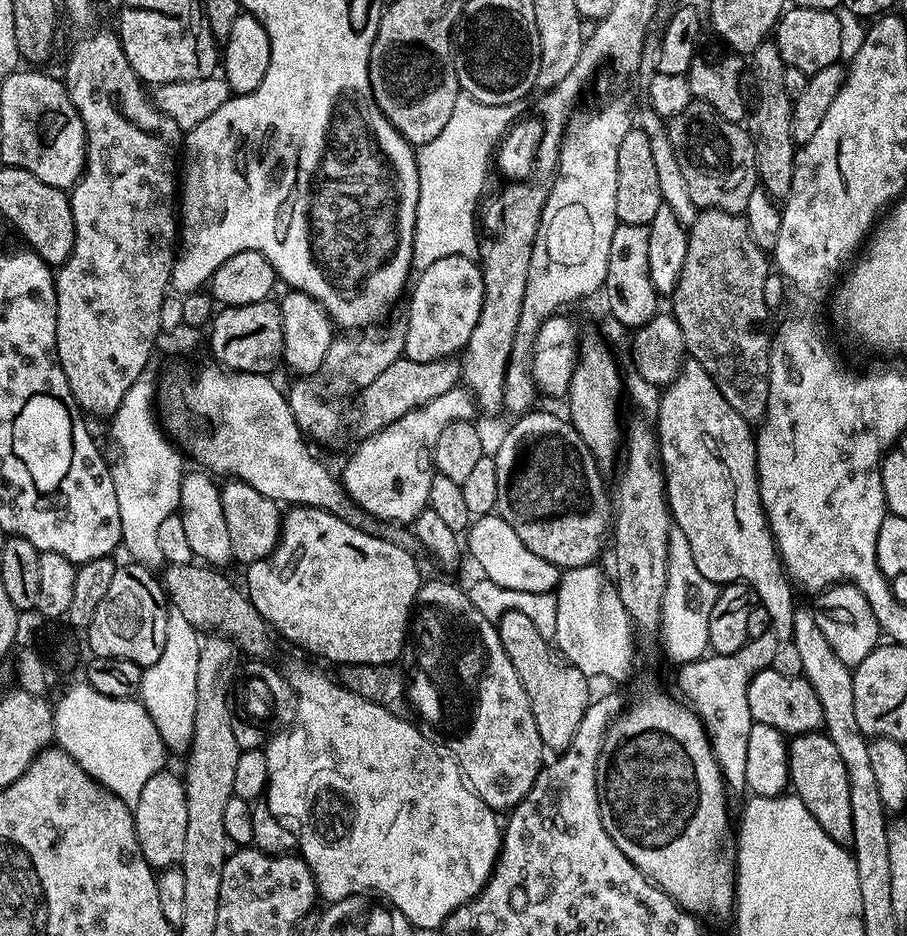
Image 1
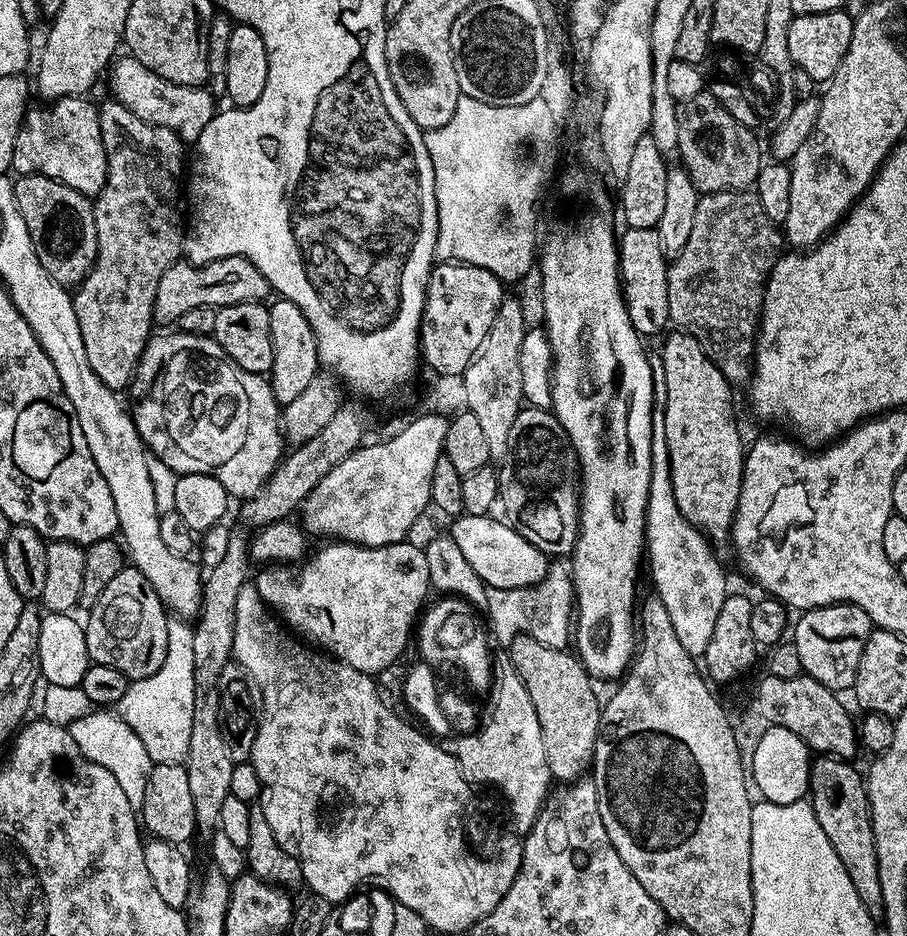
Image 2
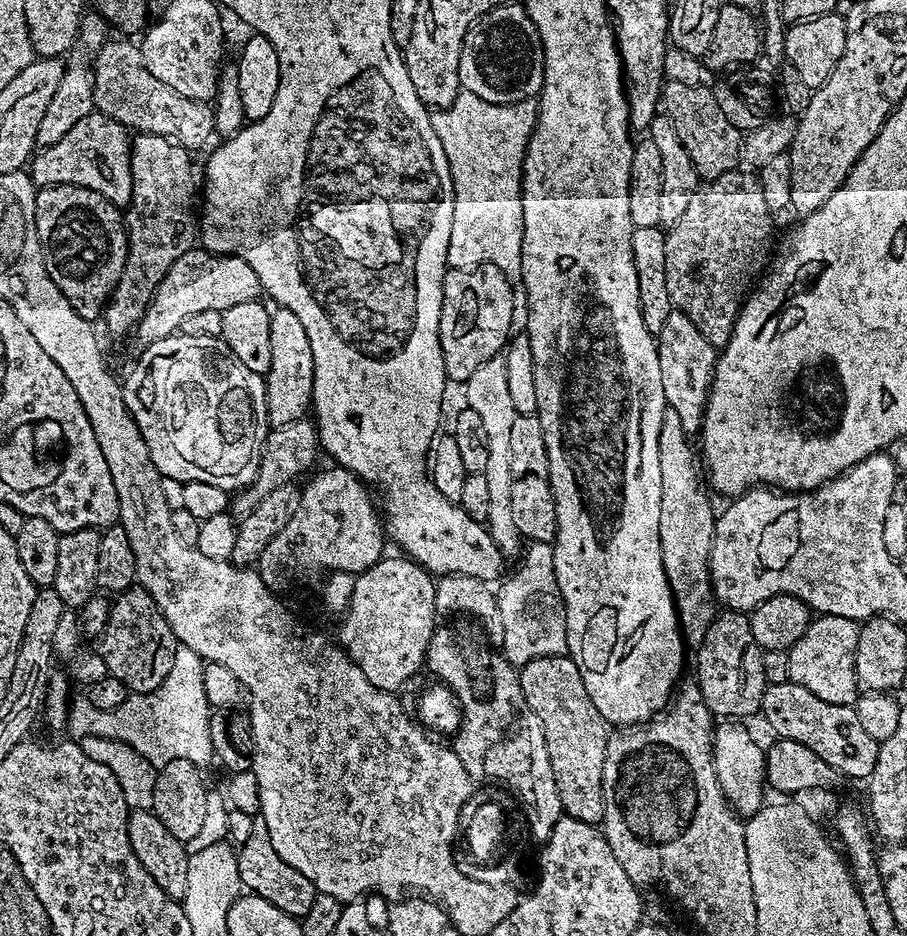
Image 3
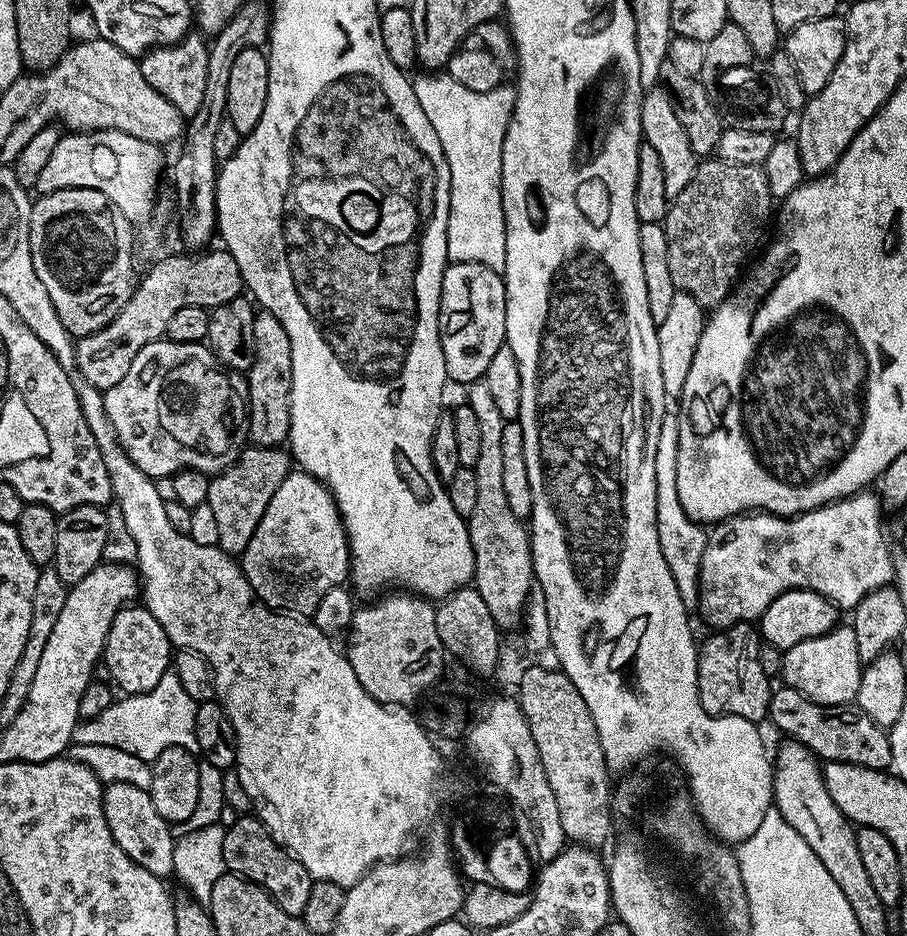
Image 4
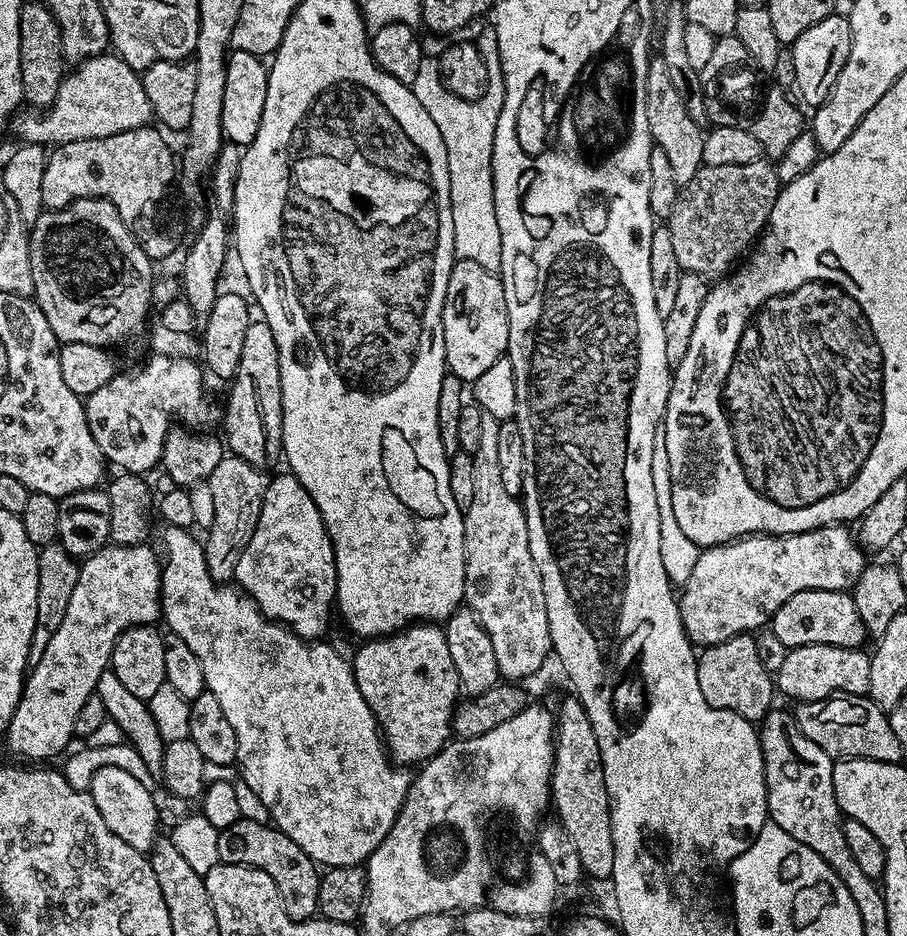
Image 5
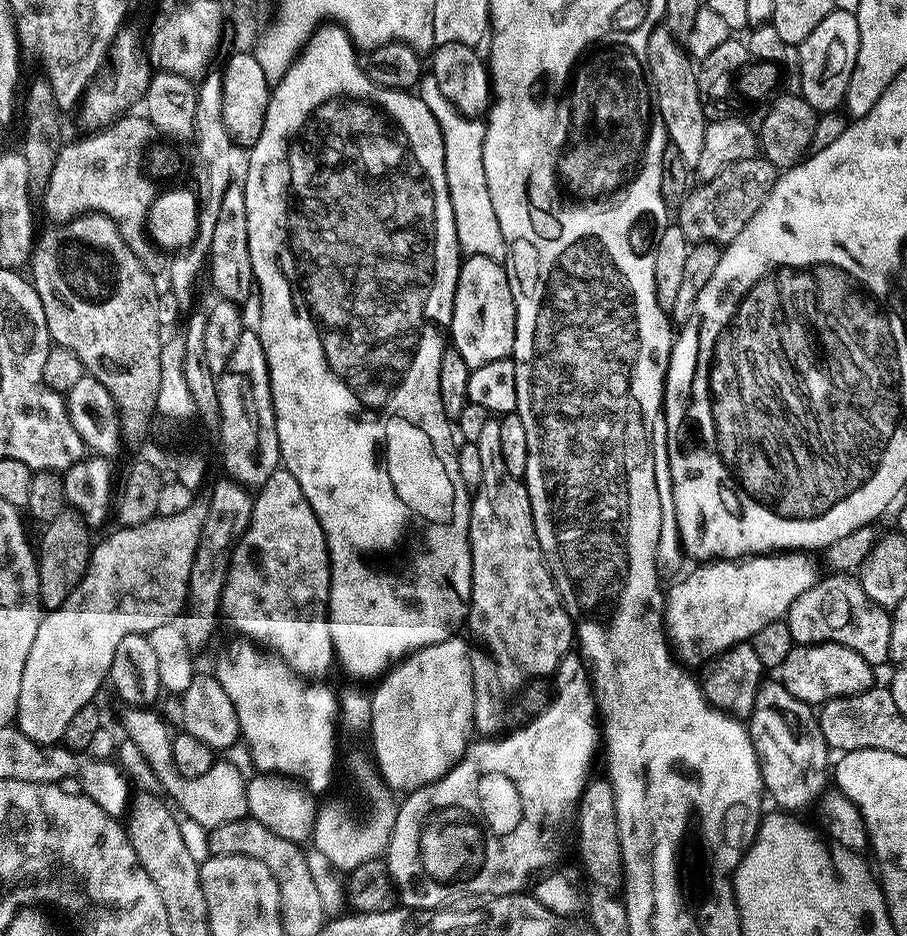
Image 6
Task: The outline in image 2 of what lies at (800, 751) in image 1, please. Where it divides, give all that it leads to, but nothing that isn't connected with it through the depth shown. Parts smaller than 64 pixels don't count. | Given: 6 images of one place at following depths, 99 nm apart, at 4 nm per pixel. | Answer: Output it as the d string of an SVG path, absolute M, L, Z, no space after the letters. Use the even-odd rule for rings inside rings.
M817 755L808 775L808 796L814 818L818 818L818 826L822 826L826 838L830 838L834 854L838 854L842 866L846 866L846 874L850 874L850 882L854 882L858 898L862 898L870 915L880 918L884 915L884 906L882 885L878 882L878 854L874 850L872 815L868 809L868 789L861 769L859 772L854 765L839 760L837 756Z

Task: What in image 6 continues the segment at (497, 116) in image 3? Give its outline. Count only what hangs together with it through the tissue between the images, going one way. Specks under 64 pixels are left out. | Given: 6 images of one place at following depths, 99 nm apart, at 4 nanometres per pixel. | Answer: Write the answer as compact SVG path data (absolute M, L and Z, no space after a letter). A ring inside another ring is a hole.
M430 74L425 75L418 85L418 95L426 106L430 106L430 114L438 122L438 130L442 130L444 143L444 165L446 166L446 182L450 190L450 206L454 206L455 230L461 251L468 256L488 257L503 263L507 259L507 248L502 238L501 227L498 226L497 215L494 214L494 202L490 202L490 186L486 186L486 166L482 166L482 150L486 138L486 124L483 119L462 115L446 98L440 89L440 83Z

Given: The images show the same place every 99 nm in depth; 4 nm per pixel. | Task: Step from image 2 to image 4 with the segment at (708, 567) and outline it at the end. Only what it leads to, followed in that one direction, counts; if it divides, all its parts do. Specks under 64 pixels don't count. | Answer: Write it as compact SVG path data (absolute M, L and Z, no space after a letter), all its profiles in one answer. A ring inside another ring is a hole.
M665 415L658 434L658 450L654 454L654 482L656 483L656 525L658 526L658 542L662 546L662 558L666 558L666 566L670 566L670 574L674 574L674 586L678 586L678 594L682 602L692 606L697 603L700 592L700 567L702 554L708 544L705 529L697 524L682 510L682 502L678 502L678 468L676 466L678 450L677 417Z

